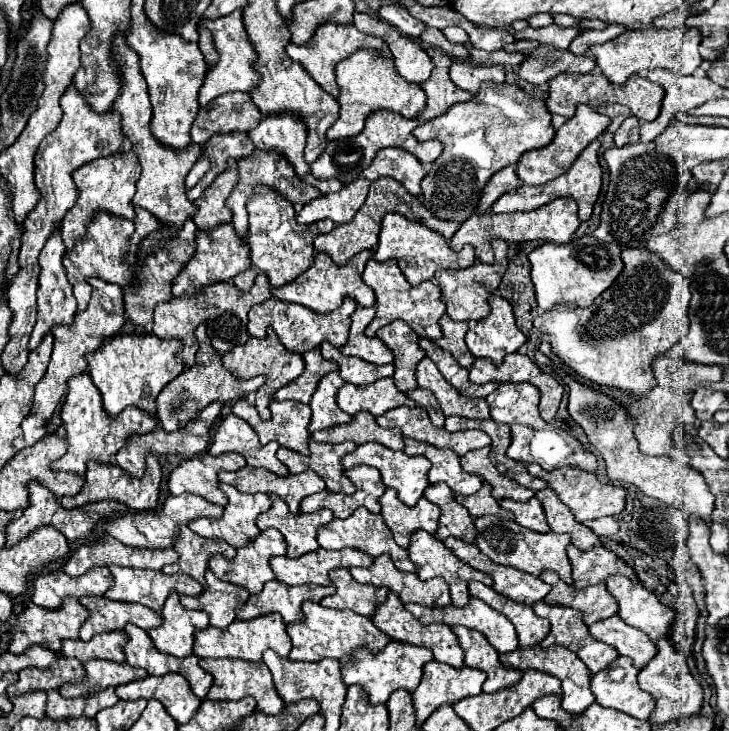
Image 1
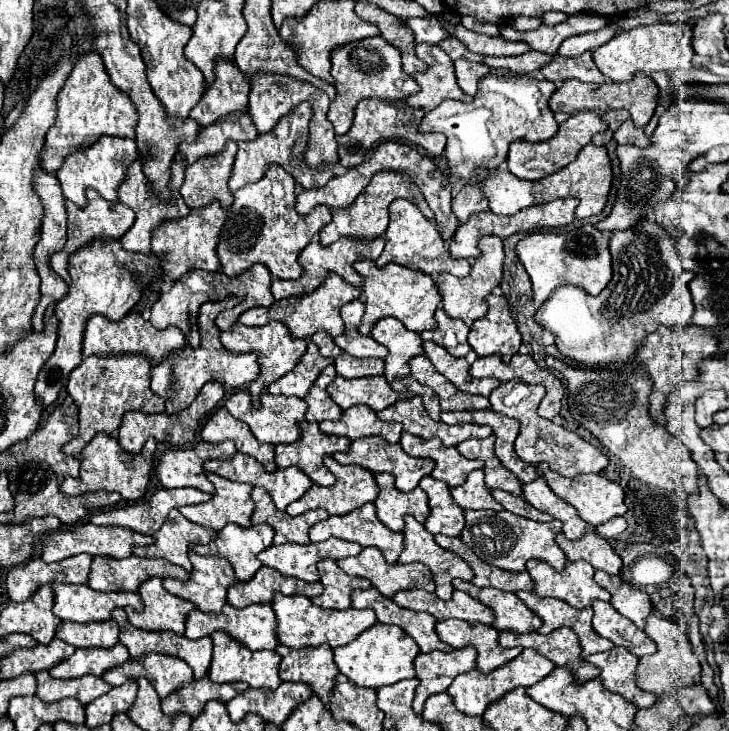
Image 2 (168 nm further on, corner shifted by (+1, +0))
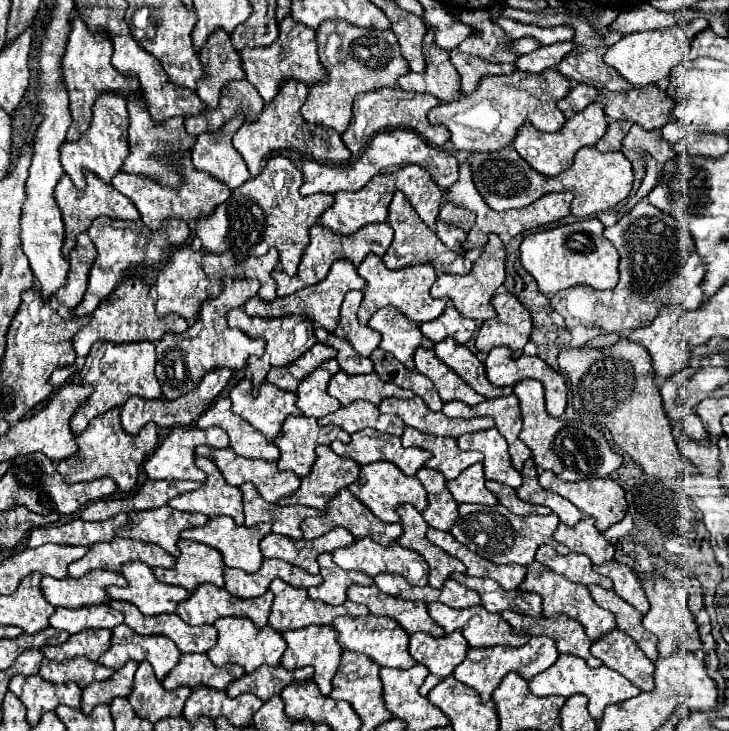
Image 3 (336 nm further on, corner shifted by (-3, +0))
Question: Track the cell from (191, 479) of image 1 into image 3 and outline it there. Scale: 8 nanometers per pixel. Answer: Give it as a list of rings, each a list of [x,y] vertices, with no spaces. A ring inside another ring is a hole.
[[[173,428],[173,432],[163,440],[163,444],[147,458],[145,472],[149,480],[197,480],[205,482],[205,472],[195,466],[195,448],[197,446],[211,446],[211,448],[229,448],[229,436],[221,428],[207,428],[199,430],[191,428]]]

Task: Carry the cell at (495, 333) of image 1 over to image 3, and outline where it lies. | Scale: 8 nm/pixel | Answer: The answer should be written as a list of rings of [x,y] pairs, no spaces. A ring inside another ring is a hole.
[[[495,294],[491,304],[497,316],[483,322],[475,338],[475,348],[485,354],[497,346],[511,348],[513,352],[523,350],[531,334],[531,316],[527,308],[513,294]]]

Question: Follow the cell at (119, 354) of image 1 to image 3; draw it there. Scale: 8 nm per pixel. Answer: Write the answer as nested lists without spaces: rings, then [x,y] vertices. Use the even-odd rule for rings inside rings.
[[[129,278],[125,280],[113,294],[107,298],[97,310],[91,314],[91,322],[83,326],[75,336],[73,336],[73,346],[77,356],[85,358],[91,350],[91,346],[99,340],[107,340],[113,344],[125,344],[125,342],[157,342],[161,340],[167,332],[181,334],[181,330],[187,330],[189,324],[185,318],[177,314],[169,314],[167,318],[159,318],[155,314],[155,302],[149,298],[149,286],[139,280],[139,278]]]

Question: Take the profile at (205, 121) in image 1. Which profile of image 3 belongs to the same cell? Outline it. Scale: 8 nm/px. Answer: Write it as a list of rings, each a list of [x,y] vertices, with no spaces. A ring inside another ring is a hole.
[[[221,30],[209,38],[205,54],[199,56],[205,74],[197,80],[197,96],[207,106],[207,110],[215,110],[221,98],[221,90],[233,80],[245,80],[241,56],[233,48],[229,34],[221,34]]]

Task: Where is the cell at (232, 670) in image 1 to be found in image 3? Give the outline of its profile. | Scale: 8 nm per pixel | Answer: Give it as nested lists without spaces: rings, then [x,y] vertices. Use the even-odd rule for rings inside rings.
[[[221,618],[215,622],[215,628],[219,632],[217,646],[209,650],[209,660],[215,666],[227,666],[227,664],[239,664],[245,668],[247,674],[255,672],[259,666],[269,664],[269,666],[281,666],[281,656],[285,652],[285,640],[281,634],[277,634],[271,626],[265,626],[265,630],[257,630],[253,622],[247,618]]]

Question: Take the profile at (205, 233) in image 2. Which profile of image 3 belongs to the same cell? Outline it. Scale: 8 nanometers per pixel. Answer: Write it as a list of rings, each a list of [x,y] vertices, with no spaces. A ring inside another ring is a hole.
[[[183,154],[179,158],[179,168],[185,176],[185,182],[181,188],[173,190],[173,188],[167,188],[167,186],[157,186],[157,182],[149,182],[149,178],[133,178],[131,174],[125,174],[121,170],[121,174],[117,174],[117,178],[113,178],[113,186],[125,194],[127,198],[131,198],[131,202],[137,206],[139,214],[141,214],[141,220],[143,224],[149,228],[149,230],[159,230],[165,226],[165,220],[171,220],[171,218],[177,218],[177,220],[183,220],[183,222],[199,222],[201,218],[213,214],[213,210],[225,202],[225,198],[231,196],[231,190],[217,182],[213,176],[205,174],[205,172],[199,172],[193,168],[193,164],[189,162],[189,154]]]

